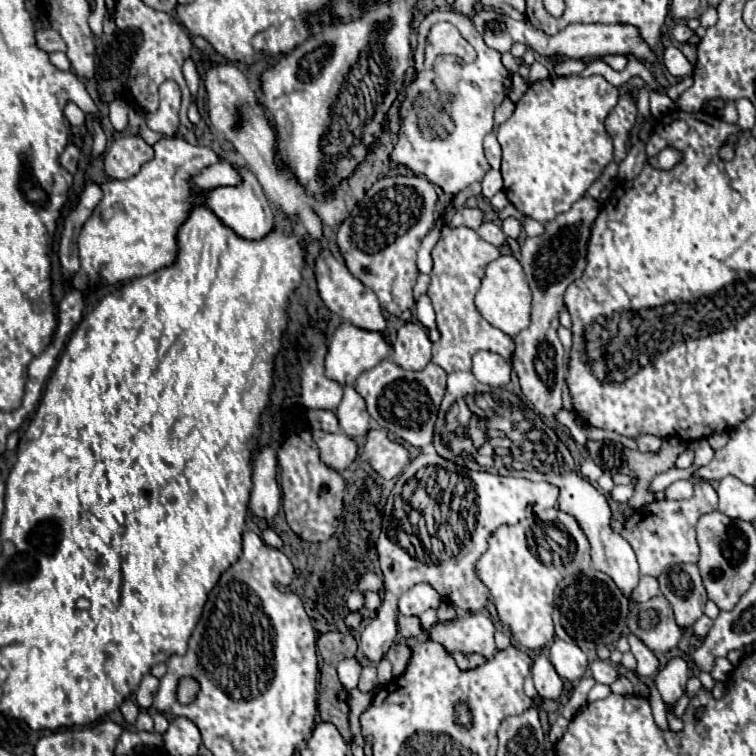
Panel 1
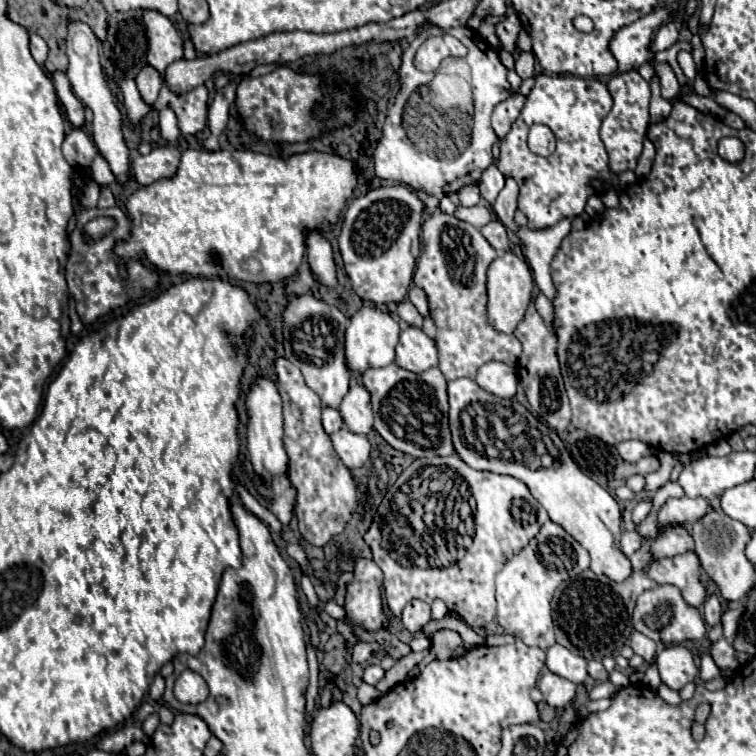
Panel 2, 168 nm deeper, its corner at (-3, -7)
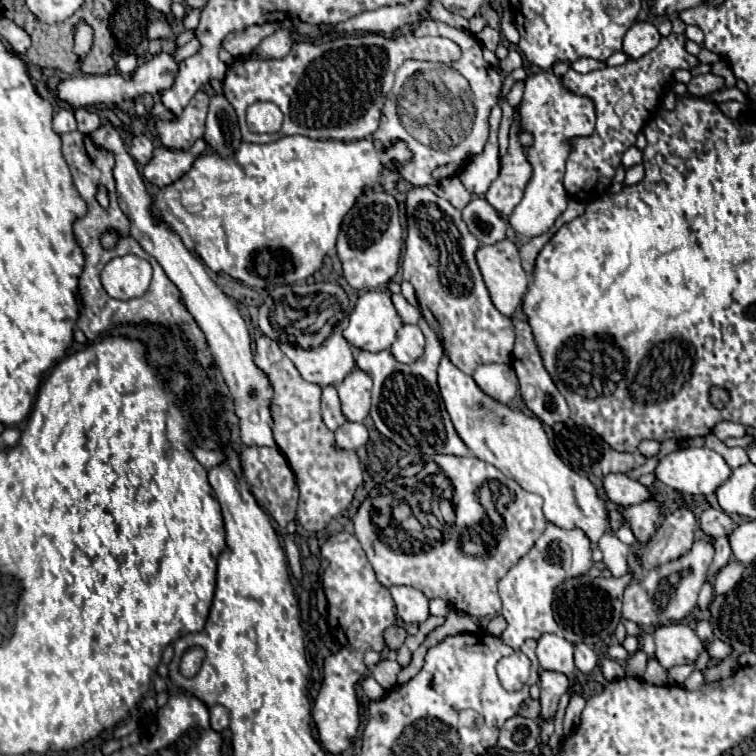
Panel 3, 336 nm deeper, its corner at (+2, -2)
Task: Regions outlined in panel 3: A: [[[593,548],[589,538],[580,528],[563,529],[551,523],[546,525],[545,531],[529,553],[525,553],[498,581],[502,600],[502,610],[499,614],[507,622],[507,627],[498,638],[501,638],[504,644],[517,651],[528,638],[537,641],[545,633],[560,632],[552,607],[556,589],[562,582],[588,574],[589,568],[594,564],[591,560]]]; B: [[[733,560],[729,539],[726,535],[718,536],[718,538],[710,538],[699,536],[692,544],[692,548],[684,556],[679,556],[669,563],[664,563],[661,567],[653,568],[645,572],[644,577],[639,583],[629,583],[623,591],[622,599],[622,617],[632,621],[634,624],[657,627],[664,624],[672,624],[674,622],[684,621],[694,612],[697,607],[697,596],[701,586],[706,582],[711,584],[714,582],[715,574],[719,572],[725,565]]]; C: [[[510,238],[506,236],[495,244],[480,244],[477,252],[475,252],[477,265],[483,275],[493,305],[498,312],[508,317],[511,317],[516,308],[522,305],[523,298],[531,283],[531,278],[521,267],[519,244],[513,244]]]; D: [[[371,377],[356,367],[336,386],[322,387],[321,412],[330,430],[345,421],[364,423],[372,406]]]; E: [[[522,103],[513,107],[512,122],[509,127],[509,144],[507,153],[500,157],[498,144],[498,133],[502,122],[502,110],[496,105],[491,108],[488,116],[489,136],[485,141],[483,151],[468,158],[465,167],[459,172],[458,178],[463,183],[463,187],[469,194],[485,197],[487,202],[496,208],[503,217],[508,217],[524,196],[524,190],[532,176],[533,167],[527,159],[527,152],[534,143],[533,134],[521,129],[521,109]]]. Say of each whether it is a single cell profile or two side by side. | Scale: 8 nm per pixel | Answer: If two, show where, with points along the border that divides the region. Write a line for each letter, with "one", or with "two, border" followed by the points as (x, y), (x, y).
A: one
B: two, border (712, 539), (714, 553), (707, 570), (706, 581)
C: one
D: two, border (336, 386), (340, 409), (346, 420)
E: two, border (500, 157), (498, 173), (484, 192), (484, 196)

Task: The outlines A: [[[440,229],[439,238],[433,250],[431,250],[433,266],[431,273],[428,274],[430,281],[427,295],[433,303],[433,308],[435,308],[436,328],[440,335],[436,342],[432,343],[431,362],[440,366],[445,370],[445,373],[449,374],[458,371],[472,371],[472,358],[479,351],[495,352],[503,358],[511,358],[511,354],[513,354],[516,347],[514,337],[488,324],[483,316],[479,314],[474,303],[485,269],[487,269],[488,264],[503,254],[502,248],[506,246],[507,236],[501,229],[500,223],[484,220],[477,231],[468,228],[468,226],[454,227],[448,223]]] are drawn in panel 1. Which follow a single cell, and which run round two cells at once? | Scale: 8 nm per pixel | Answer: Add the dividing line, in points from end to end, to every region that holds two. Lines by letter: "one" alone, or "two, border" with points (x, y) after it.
A: two, border (477, 231), (485, 240), (501, 248)

